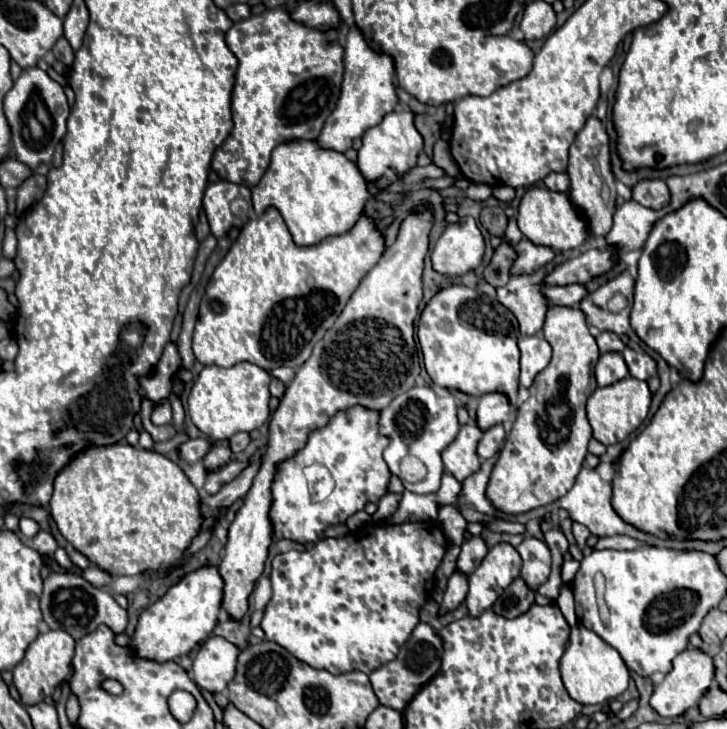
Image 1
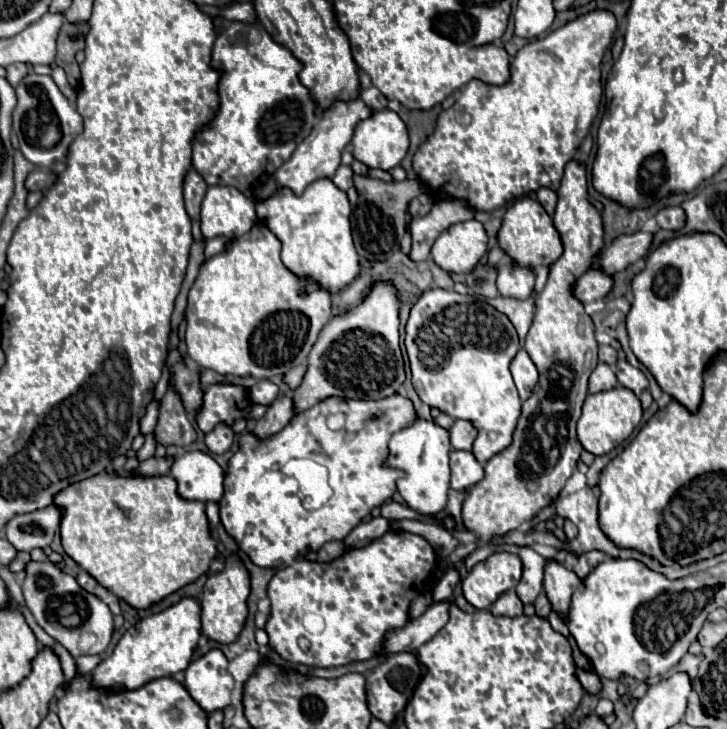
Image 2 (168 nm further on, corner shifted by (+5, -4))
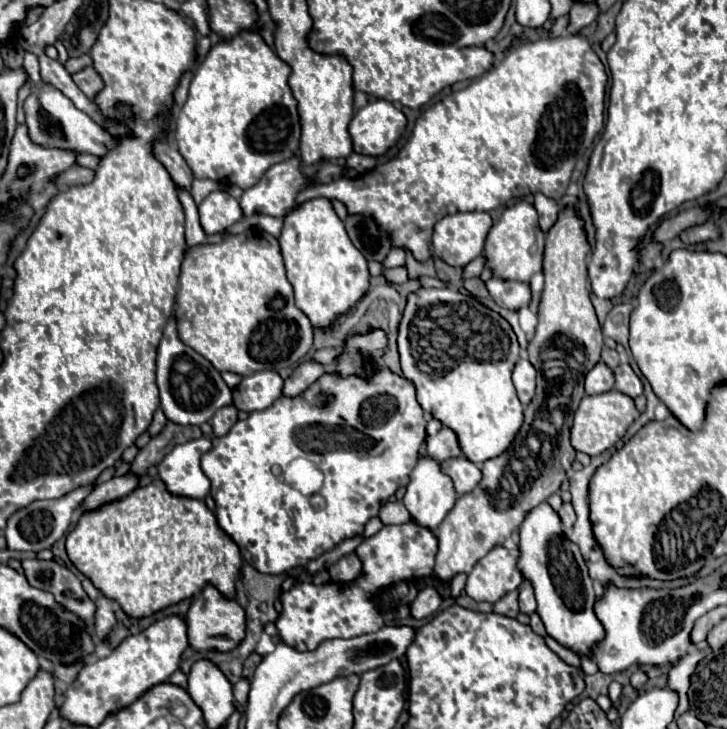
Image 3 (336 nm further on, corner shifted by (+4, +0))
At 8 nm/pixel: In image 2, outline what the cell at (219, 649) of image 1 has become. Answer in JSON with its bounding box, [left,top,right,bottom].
[185,648,233,712]

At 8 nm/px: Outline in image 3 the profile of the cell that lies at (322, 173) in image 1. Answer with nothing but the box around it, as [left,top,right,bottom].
[280,198,370,330]

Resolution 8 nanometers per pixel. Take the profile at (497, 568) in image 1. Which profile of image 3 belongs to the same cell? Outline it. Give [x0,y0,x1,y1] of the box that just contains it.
[466,546,522,602]

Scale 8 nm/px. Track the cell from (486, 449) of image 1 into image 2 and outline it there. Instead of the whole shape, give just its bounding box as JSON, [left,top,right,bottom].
[405,288,521,464]

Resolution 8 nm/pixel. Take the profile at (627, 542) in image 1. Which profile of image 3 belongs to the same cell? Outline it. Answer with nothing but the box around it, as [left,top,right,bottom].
[552,644,580,670]

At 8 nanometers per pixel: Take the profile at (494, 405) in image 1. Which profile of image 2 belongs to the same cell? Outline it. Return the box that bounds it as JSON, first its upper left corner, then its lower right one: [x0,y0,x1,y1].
[449,420,477,450]

